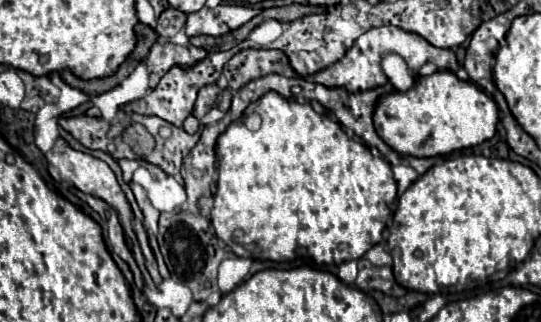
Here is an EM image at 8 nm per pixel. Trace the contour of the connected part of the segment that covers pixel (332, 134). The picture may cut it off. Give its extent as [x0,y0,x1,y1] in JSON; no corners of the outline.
[212,91,398,265]

